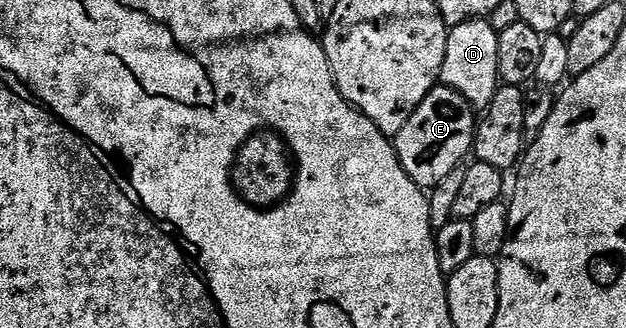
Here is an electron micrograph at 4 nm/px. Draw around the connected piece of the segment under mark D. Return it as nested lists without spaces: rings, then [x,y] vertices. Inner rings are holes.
[[[489,18],[469,19],[449,28],[444,49],[444,65],[440,76],[445,86],[451,87],[475,109],[492,105],[500,86],[498,78],[498,32],[492,29]]]

